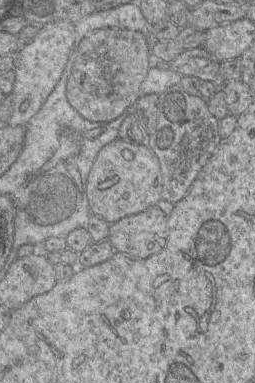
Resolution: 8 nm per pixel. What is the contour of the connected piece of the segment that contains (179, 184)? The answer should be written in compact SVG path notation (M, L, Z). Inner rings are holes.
M180 84L159 94L157 124L148 134L146 144L160 163L163 177L161 198L171 203L183 199L221 141L219 120L210 112L204 98L187 93Z

